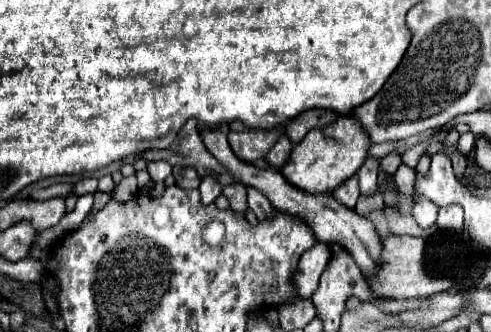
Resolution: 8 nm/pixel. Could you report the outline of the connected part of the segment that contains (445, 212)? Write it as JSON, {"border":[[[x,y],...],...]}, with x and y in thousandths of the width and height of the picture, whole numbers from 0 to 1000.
{"border":[[[916,614],[916,620],[896,627],[892,663],[888,663],[892,687],[937,699],[941,693],[941,669],[945,669],[945,633],[941,633],[937,614]]]}

